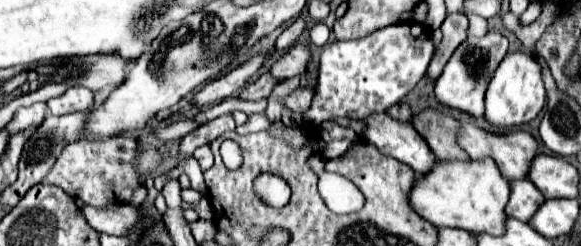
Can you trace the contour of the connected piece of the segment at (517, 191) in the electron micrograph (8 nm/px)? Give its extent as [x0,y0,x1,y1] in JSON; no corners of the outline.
[505,178,545,222]

